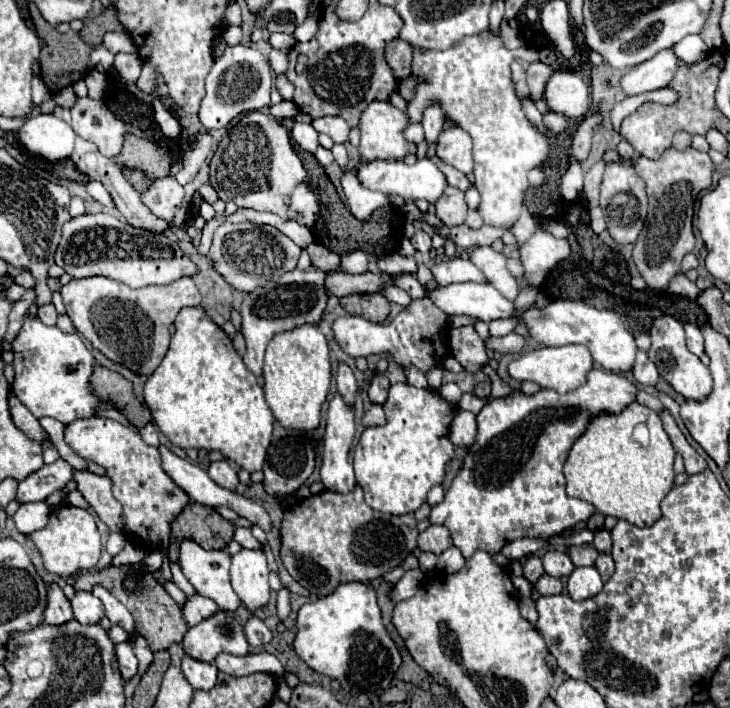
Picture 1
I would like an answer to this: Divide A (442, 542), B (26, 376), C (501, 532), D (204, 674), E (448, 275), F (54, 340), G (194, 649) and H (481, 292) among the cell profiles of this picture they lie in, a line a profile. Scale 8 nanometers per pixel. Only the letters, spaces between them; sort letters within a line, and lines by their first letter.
A
B F
C
D
E
G
H

